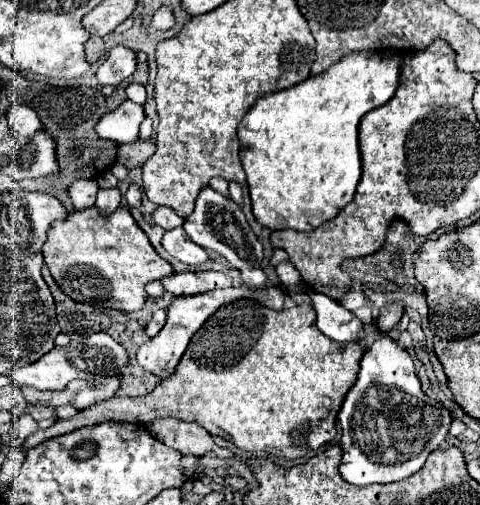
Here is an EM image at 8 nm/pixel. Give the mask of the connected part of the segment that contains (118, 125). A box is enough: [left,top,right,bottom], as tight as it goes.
[97,100,143,144]

